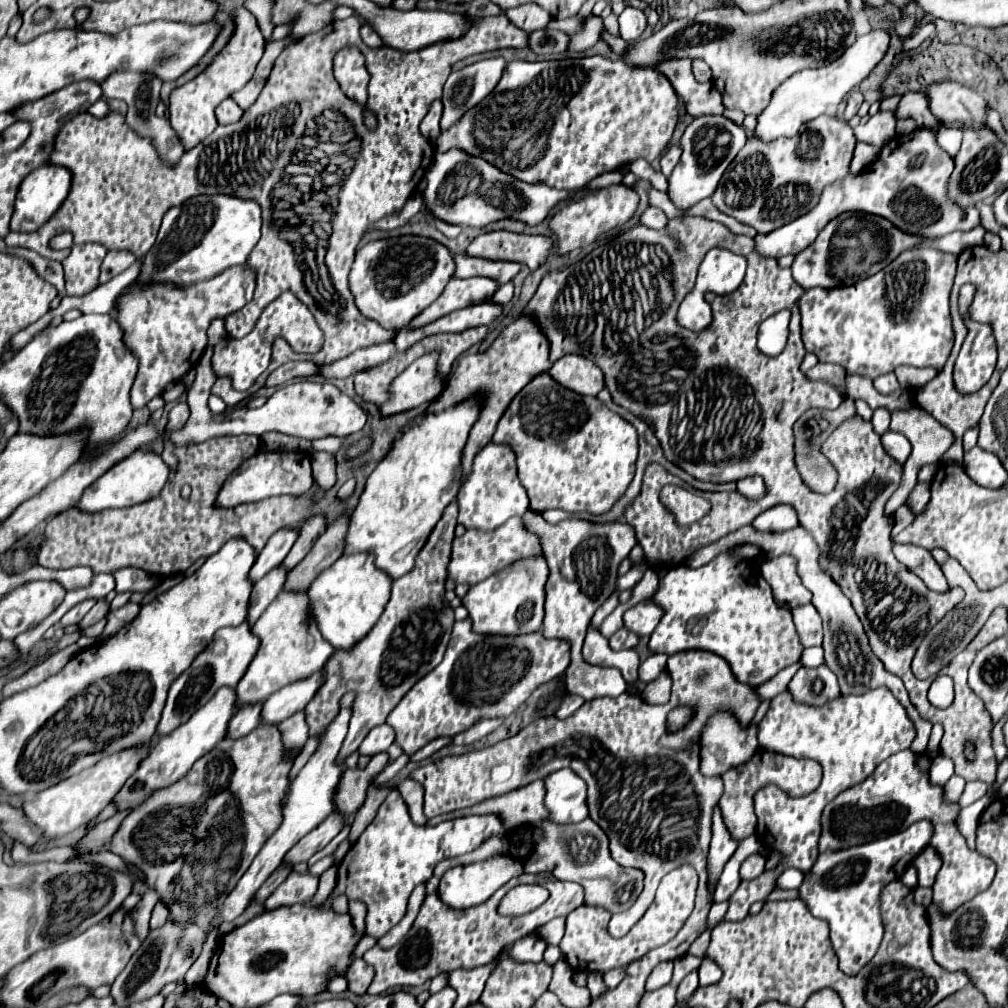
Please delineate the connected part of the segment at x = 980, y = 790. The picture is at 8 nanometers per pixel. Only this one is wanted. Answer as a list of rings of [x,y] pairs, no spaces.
[[[982,781],[968,782],[964,791],[959,799],[961,808],[967,807],[983,797],[988,791],[989,786]]]

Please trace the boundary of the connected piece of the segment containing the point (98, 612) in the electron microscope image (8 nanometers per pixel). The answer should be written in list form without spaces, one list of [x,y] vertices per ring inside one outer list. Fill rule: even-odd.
[[[98,599],[96,605],[86,613],[86,617],[78,623],[78,631],[84,631],[86,627],[92,627],[96,621],[100,621],[110,611],[110,605],[104,599]]]

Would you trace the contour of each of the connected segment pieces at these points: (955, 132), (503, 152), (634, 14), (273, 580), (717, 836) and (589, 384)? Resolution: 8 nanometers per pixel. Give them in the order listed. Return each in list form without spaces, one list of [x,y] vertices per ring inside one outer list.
[[[936,125],[936,127],[932,127],[932,133],[934,133],[938,145],[940,145],[944,151],[948,151],[952,157],[956,157],[958,149],[960,149],[960,143],[962,143],[964,131],[962,131],[962,129],[956,129],[956,127]]]
[[[602,55],[536,63],[518,59],[506,65],[500,83],[486,101],[478,103],[470,113],[464,113],[458,125],[440,133],[434,149],[444,153],[446,149],[460,147],[520,181],[544,181],[554,189],[580,189],[598,175],[618,171],[636,159],[646,159],[648,163],[658,159],[672,139],[676,121],[678,95],[666,75],[654,67],[632,67],[624,59],[614,61]]]
[[[626,5],[626,9],[618,17],[618,23],[620,23],[620,37],[630,43],[632,39],[640,37],[642,31],[646,29],[646,13]]]
[[[276,567],[254,585],[250,595],[250,605],[248,605],[248,617],[246,617],[250,625],[254,625],[258,617],[266,611],[266,607],[278,597],[278,593],[282,591],[284,577],[286,577],[286,569]]]
[[[714,809],[714,835],[712,835],[712,843],[710,843],[710,855],[708,855],[708,891],[714,893],[716,883],[722,875],[722,869],[726,865],[726,861],[732,857],[732,853],[736,851],[738,843],[730,837],[726,825],[722,823],[722,815],[720,809]]]
[[[566,355],[558,359],[548,371],[566,389],[596,397],[604,389],[604,373],[598,365],[580,355]]]

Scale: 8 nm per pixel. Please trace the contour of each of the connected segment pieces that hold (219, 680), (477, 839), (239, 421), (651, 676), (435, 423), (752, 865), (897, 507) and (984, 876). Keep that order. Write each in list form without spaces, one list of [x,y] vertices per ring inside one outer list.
[[[244,621],[238,627],[232,629],[220,629],[214,635],[214,641],[192,661],[192,665],[170,685],[170,693],[168,693],[168,701],[162,713],[162,719],[156,727],[156,737],[168,735],[172,733],[178,725],[182,725],[198,707],[202,707],[204,703],[208,703],[214,693],[220,687],[236,687],[238,681],[242,679],[242,675],[246,673],[256,649],[258,649],[258,637],[252,635],[250,625]]]
[[[392,787],[386,801],[380,805],[374,821],[364,829],[360,839],[350,847],[346,857],[340,861],[336,887],[328,895],[328,899],[320,905],[320,909],[322,911],[332,909],[334,899],[340,895],[364,901],[368,907],[366,935],[380,939],[404,917],[410,893],[414,891],[416,885],[426,883],[432,877],[432,871],[440,861],[466,855],[494,835],[510,837],[512,833],[514,829],[506,827],[500,815],[494,813],[480,817],[476,815],[460,817],[444,821],[436,827],[414,825],[402,795],[398,793],[396,787]]]
[[[212,347],[204,349],[202,359],[196,365],[196,381],[192,389],[188,391],[188,405],[190,405],[190,419],[186,427],[178,433],[172,433],[172,441],[176,445],[184,443],[200,443],[212,437],[220,435],[262,435],[266,431],[280,431],[294,437],[306,437],[306,439],[320,439],[328,435],[346,437],[352,433],[358,433],[366,425],[366,411],[348,395],[344,395],[336,385],[332,383],[314,383],[314,381],[296,381],[286,387],[280,387],[260,409],[248,409],[238,407],[222,415],[212,415],[208,409],[208,397],[210,387],[216,381],[216,373],[212,373]]]
[[[654,653],[654,655],[650,655],[650,657],[640,665],[640,679],[642,679],[644,683],[654,681],[654,679],[666,669],[666,659],[668,659],[666,653]]]
[[[468,399],[442,413],[428,415],[398,439],[392,453],[368,477],[360,501],[350,515],[344,555],[374,555],[376,567],[388,573],[390,579],[398,579],[414,567],[414,557],[426,543],[430,529],[460,489],[460,451],[478,419],[478,409],[480,399]]]
[[[760,853],[750,855],[740,867],[740,876],[742,880],[752,880],[760,876],[766,867],[766,859]]]
[[[908,407],[908,409],[896,409],[896,411],[892,411],[890,429],[904,433],[904,435],[908,437],[908,441],[912,443],[912,453],[910,453],[910,457],[908,457],[908,461],[906,461],[906,473],[904,473],[904,477],[902,477],[902,485],[900,485],[898,491],[890,497],[888,507],[886,507],[886,513],[894,513],[894,511],[896,511],[896,513],[894,513],[895,520],[892,529],[892,535],[896,535],[896,533],[900,533],[906,525],[910,525],[912,519],[914,519],[912,511],[906,507],[906,497],[908,497],[910,491],[916,487],[920,467],[926,465],[926,463],[938,463],[940,457],[942,457],[942,453],[944,453],[944,449],[948,449],[948,447],[952,445],[954,435],[952,435],[946,427],[942,427],[940,423],[936,423],[936,421],[934,421],[924,409],[920,409],[920,407]]]
[[[906,749],[882,761],[882,765],[878,765],[878,769],[864,783],[854,785],[846,793],[838,795],[830,805],[826,805],[822,815],[820,853],[840,851],[876,839],[884,839],[894,831],[910,827],[914,821],[928,819],[934,823],[934,837],[930,845],[936,847],[942,855],[942,869],[938,871],[936,883],[932,887],[934,905],[944,915],[950,915],[960,905],[968,903],[972,897],[988,889],[996,871],[996,865],[988,857],[968,851],[964,835],[954,825],[958,811],[958,805],[942,801],[942,787],[930,785],[928,775],[922,773],[916,765],[916,755],[910,749]]]

